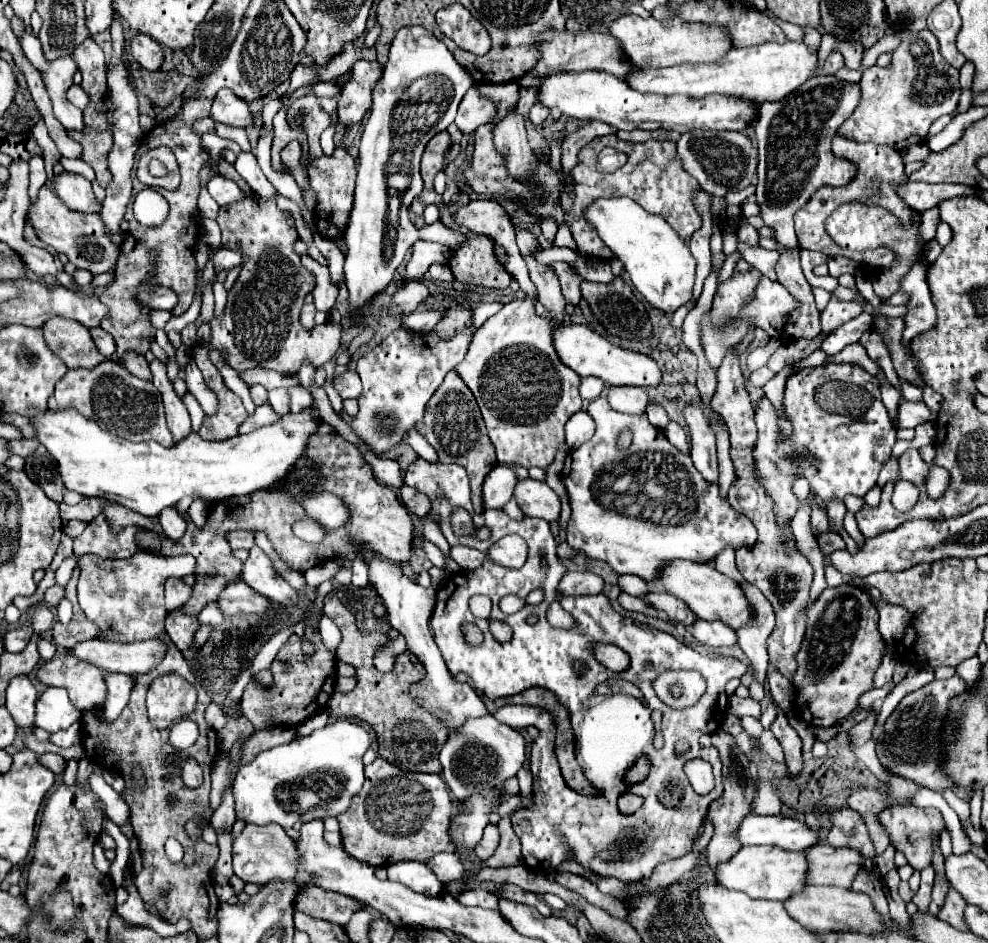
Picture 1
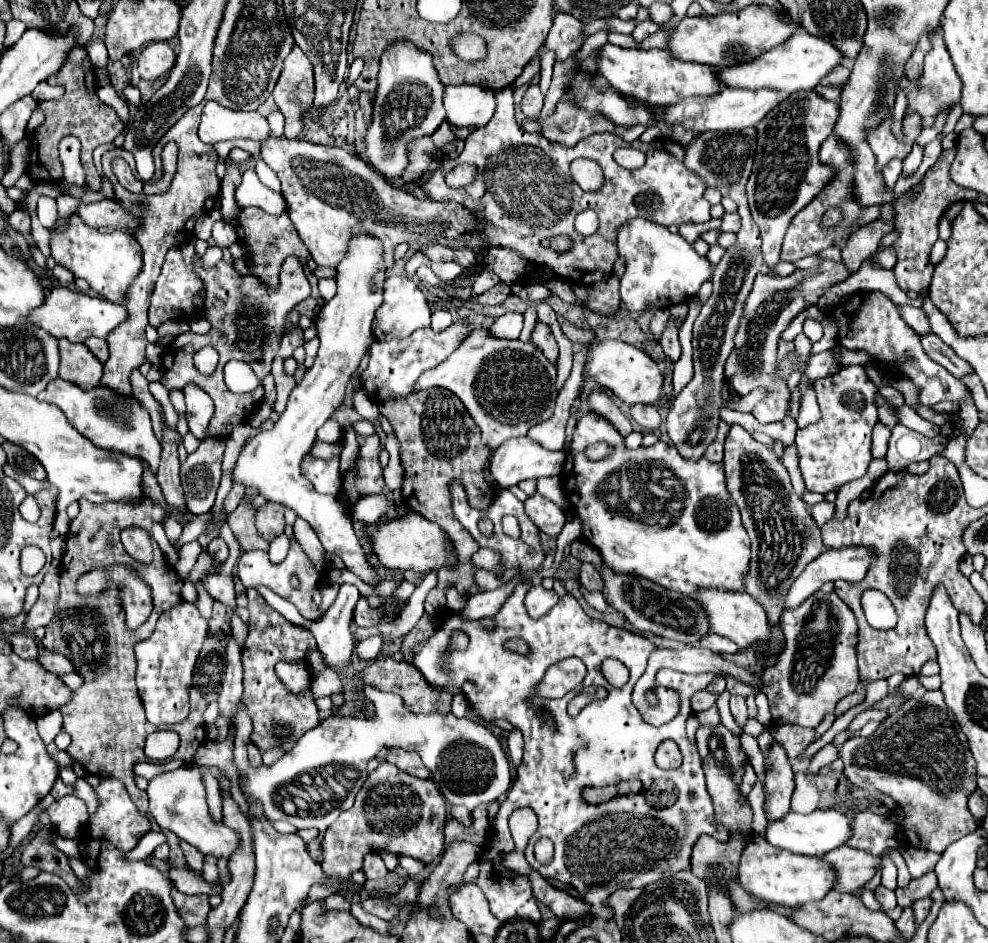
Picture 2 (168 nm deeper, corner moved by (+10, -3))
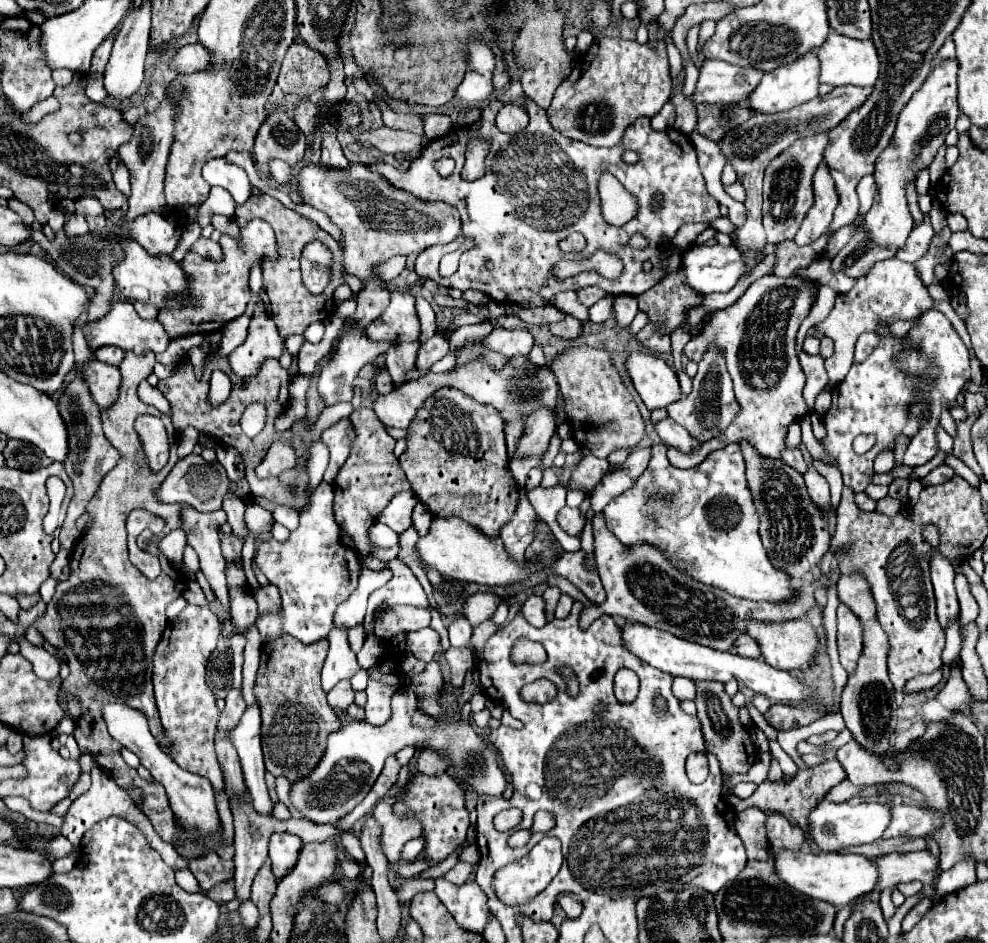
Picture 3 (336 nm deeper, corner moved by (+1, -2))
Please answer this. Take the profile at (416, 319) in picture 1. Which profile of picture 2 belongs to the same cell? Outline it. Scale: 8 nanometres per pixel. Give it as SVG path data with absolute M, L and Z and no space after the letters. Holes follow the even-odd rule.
M445 308L435 310L435 312L433 312L433 316L431 316L431 328L433 328L433 330L437 330L437 332L445 330L451 322L453 322L453 318L451 318L449 310L445 310Z

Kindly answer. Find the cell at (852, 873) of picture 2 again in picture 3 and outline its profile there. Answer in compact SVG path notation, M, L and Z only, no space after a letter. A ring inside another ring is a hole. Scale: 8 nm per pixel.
M930 851L890 853L884 857L876 857L874 861L880 871L878 891L908 881L922 881L926 887L930 887L940 863L940 859L934 857Z

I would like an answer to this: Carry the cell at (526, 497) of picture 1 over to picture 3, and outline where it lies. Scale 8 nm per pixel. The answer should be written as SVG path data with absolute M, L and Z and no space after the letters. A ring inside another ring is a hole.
M564 507L560 513L558 513L558 523L560 527L568 533L568 535L574 535L578 537L586 525L586 517L582 515L580 509L572 509L572 507Z

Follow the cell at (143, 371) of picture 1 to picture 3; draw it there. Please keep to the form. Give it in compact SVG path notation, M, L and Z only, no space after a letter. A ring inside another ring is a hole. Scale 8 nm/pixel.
M142 381L142 383L140 383L140 387L138 387L138 395L140 395L140 399L142 399L144 403L154 405L156 409L160 409L160 411L166 413L166 415L170 413L170 405L168 405L168 401L164 399L164 395L158 393L156 387L150 387L148 381Z

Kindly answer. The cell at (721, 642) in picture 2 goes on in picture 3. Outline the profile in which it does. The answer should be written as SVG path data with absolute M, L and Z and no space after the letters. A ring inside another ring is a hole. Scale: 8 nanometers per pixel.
M748 635L738 637L736 641L736 653L742 657L752 657L752 659L760 659L760 647L756 645L756 641Z

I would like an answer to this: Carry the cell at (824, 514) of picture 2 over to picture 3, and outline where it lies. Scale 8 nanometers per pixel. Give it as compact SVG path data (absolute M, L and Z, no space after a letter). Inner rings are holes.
M800 445L800 451L808 463L808 471L804 475L804 481L806 481L806 487L808 487L808 493L812 497L812 501L820 503L826 507L826 511L830 511L830 487L828 487L828 481L812 467L812 457L810 453L806 451L804 445Z

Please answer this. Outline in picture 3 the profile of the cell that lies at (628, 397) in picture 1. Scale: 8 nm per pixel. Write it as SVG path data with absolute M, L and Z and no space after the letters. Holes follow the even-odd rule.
M668 417L662 419L662 421L658 421L654 425L654 429L656 429L656 433L660 435L660 439L666 445L676 447L682 453L690 453L692 449L698 449L700 447L700 441L696 441L696 437L692 437L684 427L680 427L678 423L670 421Z

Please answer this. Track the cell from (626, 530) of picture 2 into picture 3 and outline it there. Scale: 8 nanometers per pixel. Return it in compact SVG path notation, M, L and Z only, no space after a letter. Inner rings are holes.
M664 443L652 445L650 463L648 463L644 475L638 479L638 483L636 483L630 491L624 491L622 495L614 497L614 499L608 503L608 507L604 507L606 525L608 525L608 529L610 529L610 531L612 531L612 533L614 533L624 545L650 543L652 547L664 551L664 555L666 555L666 557L668 557L668 559L670 559L680 571L688 573L690 577L694 577L694 579L698 579L698 581L704 581L706 585L720 587L720 589L728 591L728 593L734 595L734 597L742 597L742 599L750 599L750 601L770 601L770 603L784 603L784 601L790 601L790 599L796 597L798 589L792 585L792 579L790 579L784 571L776 569L776 567L768 561L766 549L764 549L764 545L762 545L762 541L760 541L760 535L758 535L758 523L760 523L760 517L758 517L758 513L756 513L756 505L754 505L754 501L752 501L752 493L750 493L750 489L748 489L748 481L746 481L744 471L746 471L744 457L742 457L740 447L738 447L736 443L732 443L732 445L728 445L728 447L720 449L720 451L714 451L704 463L700 463L698 467L692 467L692 469L678 469L678 467L672 467L670 461L668 461L668 457L666 457L666 445L664 445Z

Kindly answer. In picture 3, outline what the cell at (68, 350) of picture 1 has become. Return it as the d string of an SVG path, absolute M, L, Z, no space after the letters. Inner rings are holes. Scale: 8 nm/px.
M92 361L84 369L84 379L88 381L90 393L94 401L100 405L100 409L108 409L116 403L118 391L120 391L120 371L118 367L112 367L108 363Z

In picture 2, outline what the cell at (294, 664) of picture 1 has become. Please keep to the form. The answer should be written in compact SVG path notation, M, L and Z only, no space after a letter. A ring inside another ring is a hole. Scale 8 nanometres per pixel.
M299 660L299 662L277 662L275 672L277 672L279 680L283 682L283 686L291 694L301 694L313 682L311 670L309 670L307 662L303 662L303 660Z

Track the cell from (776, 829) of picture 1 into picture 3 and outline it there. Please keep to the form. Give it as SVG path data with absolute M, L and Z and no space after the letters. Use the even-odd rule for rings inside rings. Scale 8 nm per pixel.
M822 801L812 813L810 813L810 837L818 843L822 851L836 851L850 845L862 845L872 843L882 837L884 829L892 821L890 805L882 803L830 803Z

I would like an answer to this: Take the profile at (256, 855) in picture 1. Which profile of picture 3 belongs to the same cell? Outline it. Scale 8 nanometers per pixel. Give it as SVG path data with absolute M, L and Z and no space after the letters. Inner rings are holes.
M108 703L102 707L102 717L104 717L104 723L108 727L108 733L126 749L130 749L132 753L138 755L140 763L150 771L150 775L164 785L166 793L168 793L168 799L170 799L170 807L174 811L174 815L194 831L196 837L202 837L204 835L216 835L218 831L218 811L216 811L216 803L214 803L214 791L212 791L212 785L206 777L200 777L200 775L194 775L194 773L188 773L184 769L180 769L158 745L158 741L154 739L154 735L150 733L148 729L148 721L146 717L138 711L138 709L132 709L128 705L122 705L122 703Z

